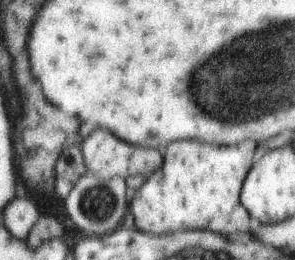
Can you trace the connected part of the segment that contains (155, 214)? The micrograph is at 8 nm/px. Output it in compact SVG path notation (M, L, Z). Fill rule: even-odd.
M178 140L165 149L166 162L158 172L146 177L129 202L135 228L150 234L168 235L185 230L210 230L230 236L246 232L250 216L240 202L242 184L254 162L256 141L232 146Z

